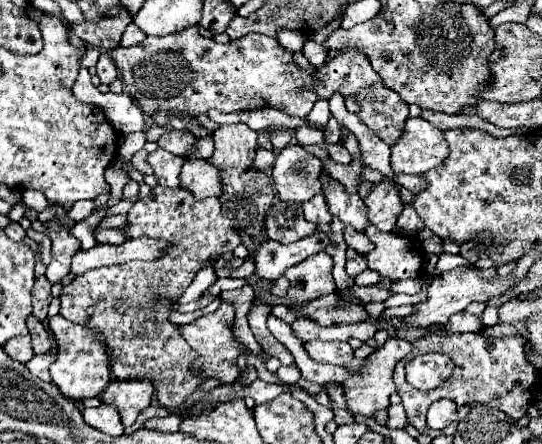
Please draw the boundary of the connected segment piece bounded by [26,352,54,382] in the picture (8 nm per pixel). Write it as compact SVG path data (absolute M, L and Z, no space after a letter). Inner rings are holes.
M48 352L48 354L42 354L42 356L34 356L28 364L26 364L26 368L34 374L34 376L38 376L40 380L46 380L46 382L50 382L50 374L48 374L48 366L52 364L52 360L54 360L54 354L52 352Z

